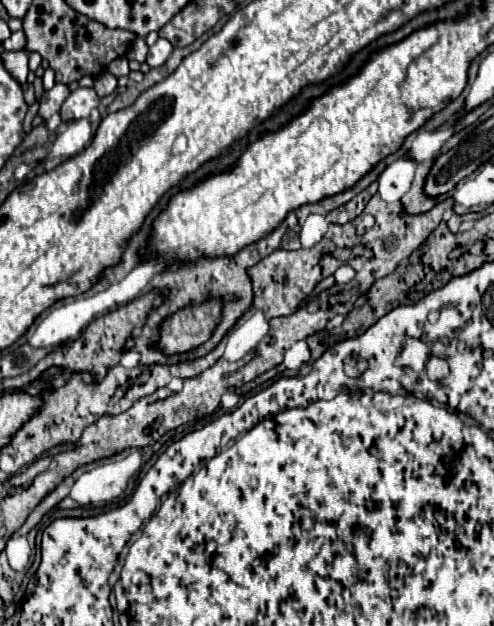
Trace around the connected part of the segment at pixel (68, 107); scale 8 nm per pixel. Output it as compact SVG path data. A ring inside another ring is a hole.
M78 87L76 91L70 93L70 97L64 101L60 115L62 121L74 121L74 119L82 119L82 117L90 117L90 111L94 107L98 107L100 97L96 95L94 89L88 87Z

